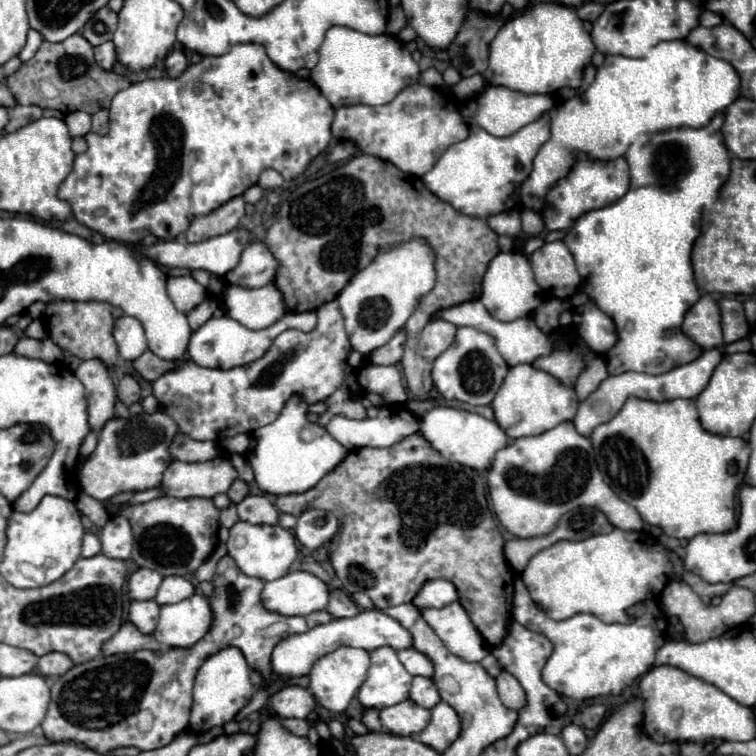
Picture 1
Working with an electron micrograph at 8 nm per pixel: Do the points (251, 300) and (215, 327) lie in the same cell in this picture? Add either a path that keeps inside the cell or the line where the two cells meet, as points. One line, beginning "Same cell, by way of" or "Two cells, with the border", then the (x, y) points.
Two cells, with the border (224, 315), (229, 316), (232, 320), (236, 320), (236, 322), (240, 322), (240, 324), (243, 324), (250, 330), (258, 330)

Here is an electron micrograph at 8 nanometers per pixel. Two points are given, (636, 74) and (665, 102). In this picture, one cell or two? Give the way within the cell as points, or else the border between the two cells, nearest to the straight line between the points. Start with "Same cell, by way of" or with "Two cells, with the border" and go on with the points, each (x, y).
Same cell, by way of (649, 87)

